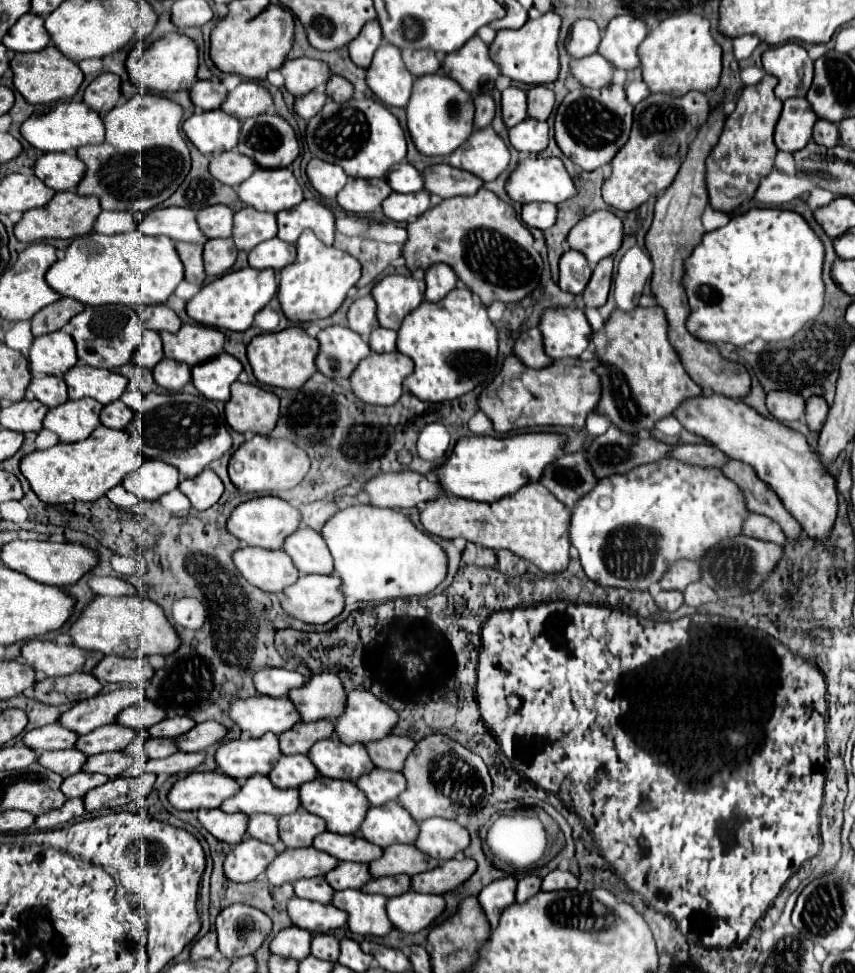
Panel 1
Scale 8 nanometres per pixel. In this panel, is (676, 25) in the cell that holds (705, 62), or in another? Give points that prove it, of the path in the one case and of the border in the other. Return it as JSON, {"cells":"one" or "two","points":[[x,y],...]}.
{"cells":"one","points":[[696,61]]}

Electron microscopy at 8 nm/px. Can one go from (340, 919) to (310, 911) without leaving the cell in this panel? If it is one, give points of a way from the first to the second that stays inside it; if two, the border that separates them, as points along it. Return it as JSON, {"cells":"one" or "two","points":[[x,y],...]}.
{"cells":"one","points":[[325,919]]}

